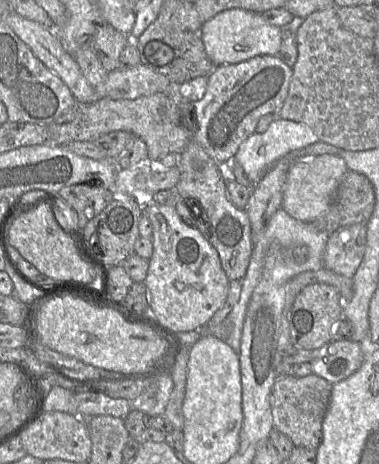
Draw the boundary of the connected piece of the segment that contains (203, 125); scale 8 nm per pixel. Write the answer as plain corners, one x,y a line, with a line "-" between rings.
259,55
240,63
215,66
207,77
203,98
189,103
187,107
185,127
192,132
192,140
219,164
234,160
240,145
255,132
263,115
274,114
278,118
278,112
288,95
292,75
293,68
285,64
279,55

